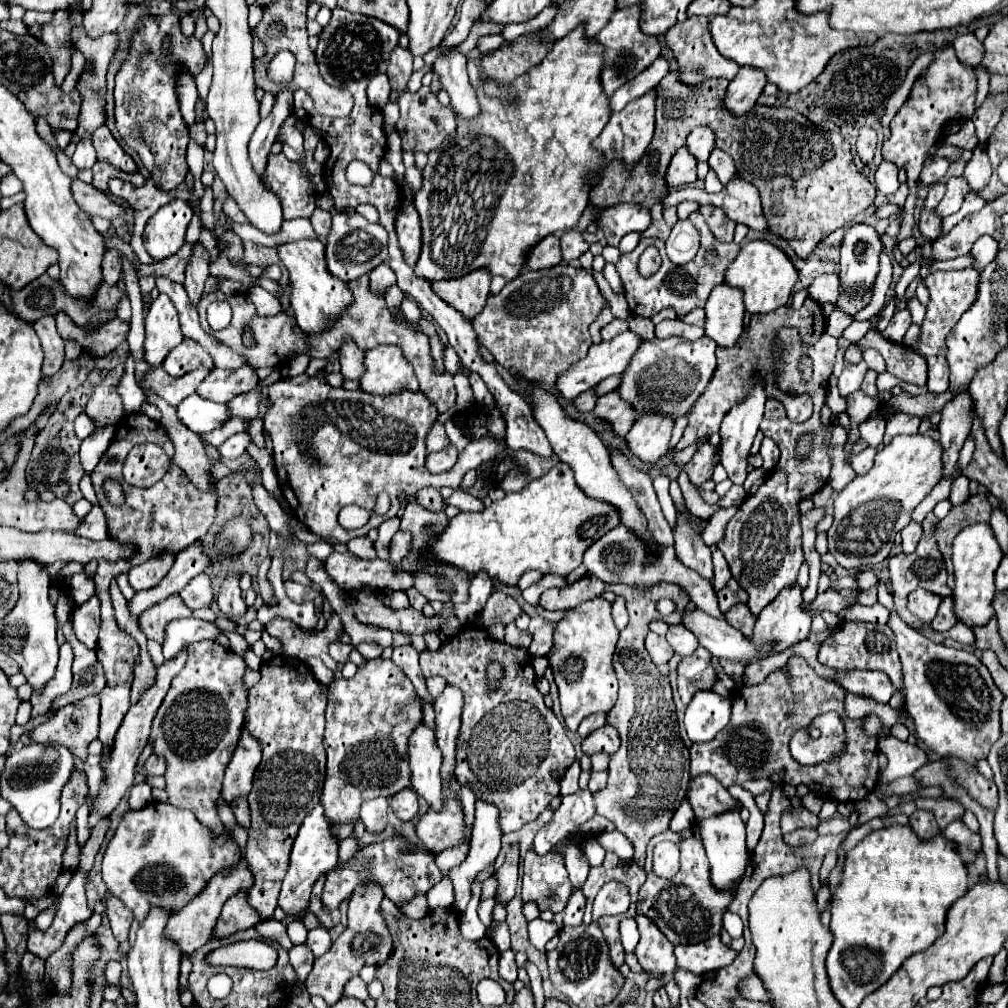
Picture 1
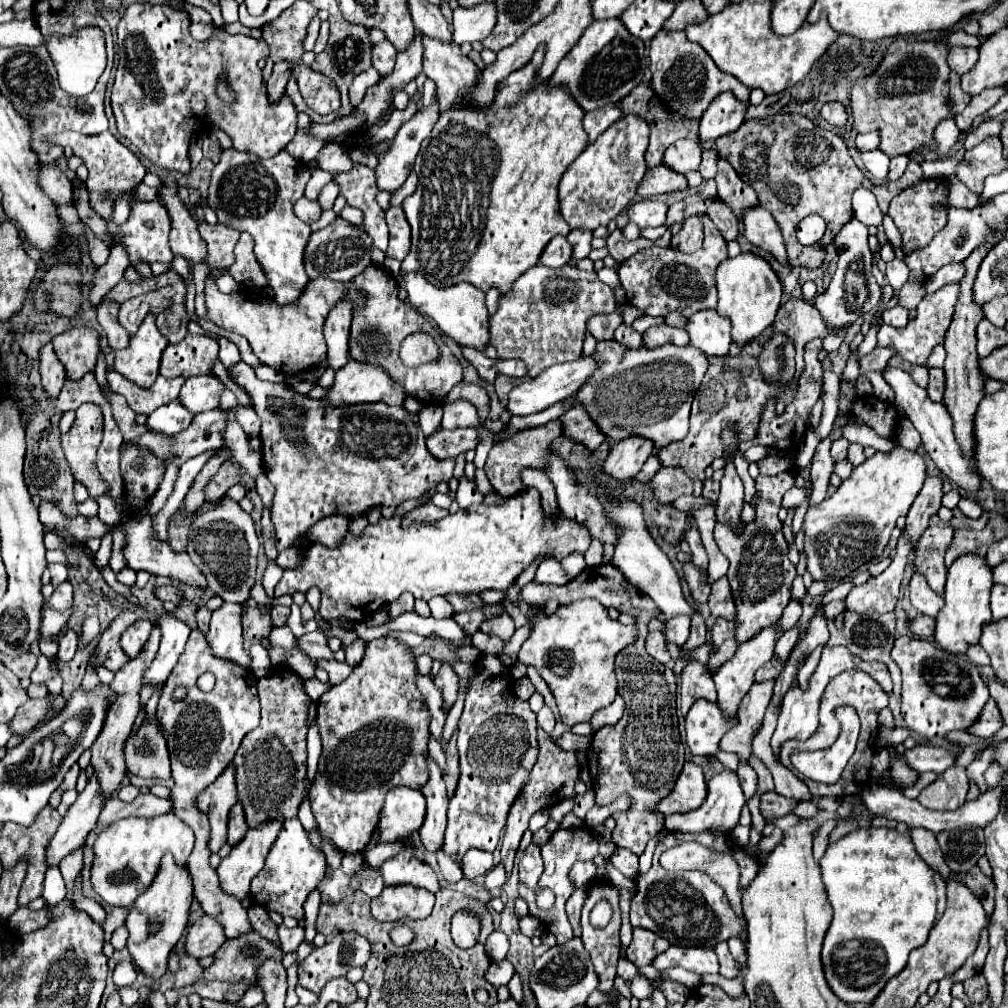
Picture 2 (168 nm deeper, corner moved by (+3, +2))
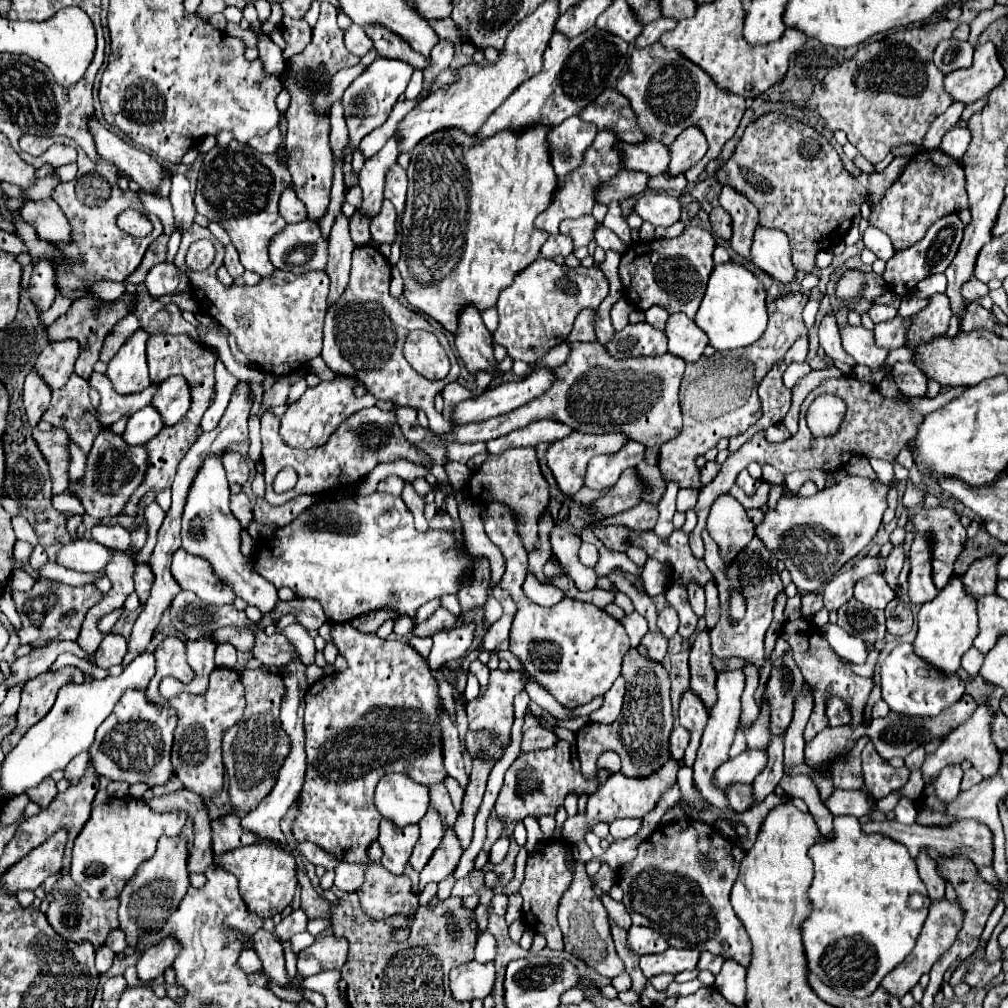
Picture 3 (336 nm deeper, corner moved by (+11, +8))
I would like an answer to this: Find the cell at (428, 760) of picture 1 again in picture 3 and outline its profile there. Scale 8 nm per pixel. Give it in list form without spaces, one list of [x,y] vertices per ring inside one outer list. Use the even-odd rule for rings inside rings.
[[[430,802],[428,804],[428,812],[426,816],[418,822],[420,826],[420,838],[414,846],[414,852],[412,852],[412,858],[410,858],[410,864],[420,872],[426,862],[430,860],[432,852],[438,848],[440,840],[442,840],[442,822],[440,822],[440,812],[434,808],[434,804]]]

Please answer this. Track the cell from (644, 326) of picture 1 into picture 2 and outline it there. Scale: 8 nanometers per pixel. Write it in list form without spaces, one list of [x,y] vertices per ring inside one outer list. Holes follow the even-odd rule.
[[[622,324],[616,332],[614,332],[614,338],[624,342],[626,348],[640,348],[642,346],[642,334],[638,334],[632,326],[626,326]]]

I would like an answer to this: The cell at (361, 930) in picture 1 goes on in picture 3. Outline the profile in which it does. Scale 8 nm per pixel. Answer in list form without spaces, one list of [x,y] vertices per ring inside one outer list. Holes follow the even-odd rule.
[[[322,934],[314,940],[312,946],[298,952],[298,974],[300,976],[314,976],[322,970],[334,970],[342,968],[348,958],[348,940],[334,936],[334,934]]]

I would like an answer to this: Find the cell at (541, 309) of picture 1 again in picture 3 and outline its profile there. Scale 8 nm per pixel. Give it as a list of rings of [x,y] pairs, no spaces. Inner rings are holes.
[[[536,258],[528,268],[514,276],[514,282],[500,292],[498,298],[498,328],[492,332],[492,340],[508,350],[508,356],[534,366],[554,346],[562,344],[574,324],[576,314],[582,308],[598,308],[608,296],[608,280],[600,268],[584,266],[560,266],[554,260]]]

